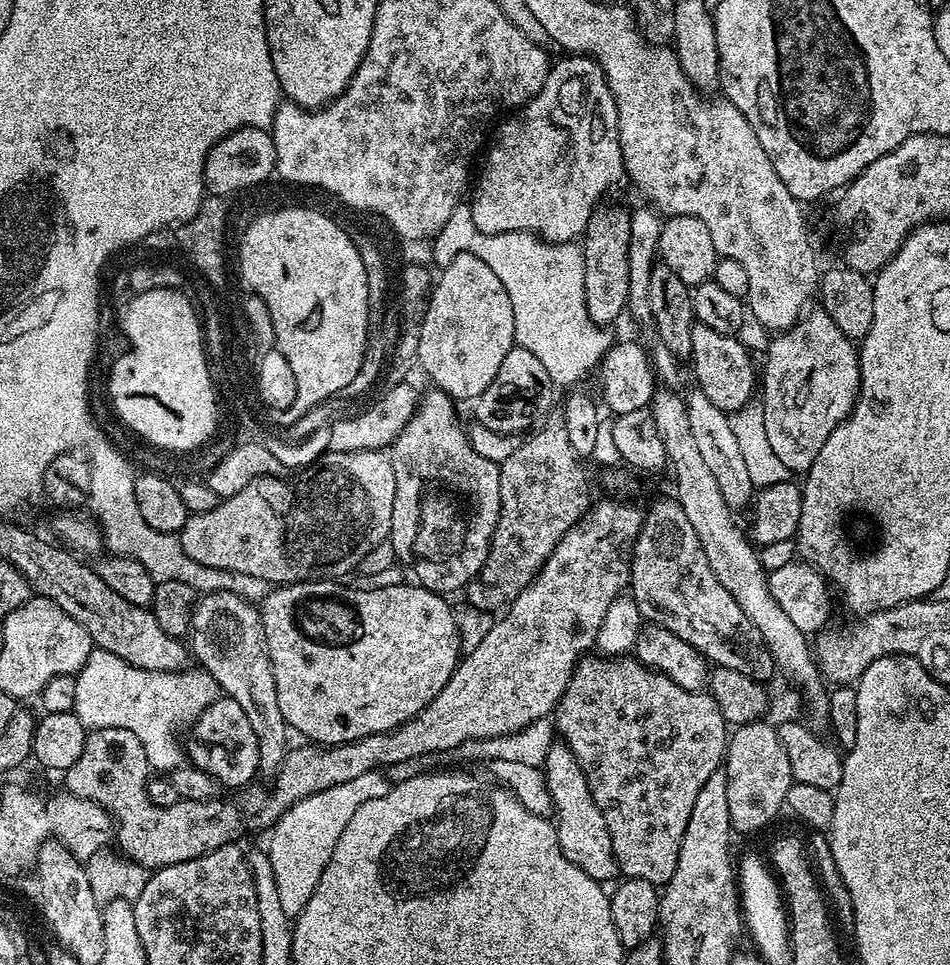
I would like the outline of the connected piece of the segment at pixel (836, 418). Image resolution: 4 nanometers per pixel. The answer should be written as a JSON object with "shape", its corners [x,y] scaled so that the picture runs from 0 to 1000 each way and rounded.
{"shape":[[[866,321],[854,323],[839,332],[833,340],[814,347],[817,349],[808,356],[804,381],[802,377],[802,422],[806,454],[811,454],[815,470],[819,470],[823,481],[836,491],[849,490],[857,475],[861,475],[865,462],[869,462],[869,454],[874,454],[877,446],[896,429],[901,419],[901,409],[905,407],[905,366],[902,358],[888,348],[886,342],[882,342],[874,325]]]}

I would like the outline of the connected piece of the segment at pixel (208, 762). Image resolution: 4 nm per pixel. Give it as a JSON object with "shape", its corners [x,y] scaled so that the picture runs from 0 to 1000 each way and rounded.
{"shape":[[[233,723],[223,728],[217,737],[203,746],[200,751],[202,764],[196,771],[196,783],[201,795],[211,796],[222,804],[228,813],[240,817],[253,817],[265,807],[271,807],[274,791],[272,790],[272,765],[267,765],[267,755],[263,753],[255,732],[251,727]]]}

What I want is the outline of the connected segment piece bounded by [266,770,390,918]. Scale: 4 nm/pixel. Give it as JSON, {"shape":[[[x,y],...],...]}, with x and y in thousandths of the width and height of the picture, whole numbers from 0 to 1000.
{"shape":[[[400,798],[386,800],[368,810],[356,810],[356,815],[335,819],[335,823],[326,823],[305,835],[305,839],[297,842],[289,854],[285,855],[286,867],[282,870],[280,882],[284,897],[288,897],[293,931],[297,934],[297,943],[302,949],[315,949],[326,933],[326,926],[331,926],[335,910],[339,910],[352,885],[352,877],[356,877],[356,868],[360,868],[360,860],[364,860],[364,855],[368,853],[368,848],[373,848],[377,835],[407,823],[411,808],[404,804],[407,803]]]}

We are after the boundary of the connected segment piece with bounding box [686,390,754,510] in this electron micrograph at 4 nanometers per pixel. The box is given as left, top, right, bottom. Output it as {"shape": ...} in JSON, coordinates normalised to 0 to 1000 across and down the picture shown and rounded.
{"shape":[[[729,404],[722,410],[722,418],[726,433],[727,449],[740,478],[752,491],[756,505],[760,508],[763,520],[772,528],[786,527],[794,517],[794,504],[789,499],[789,491],[785,488],[785,479],[781,476],[781,466],[777,466],[777,454],[773,454],[773,446],[767,428],[756,425],[747,412],[736,404]]]}

